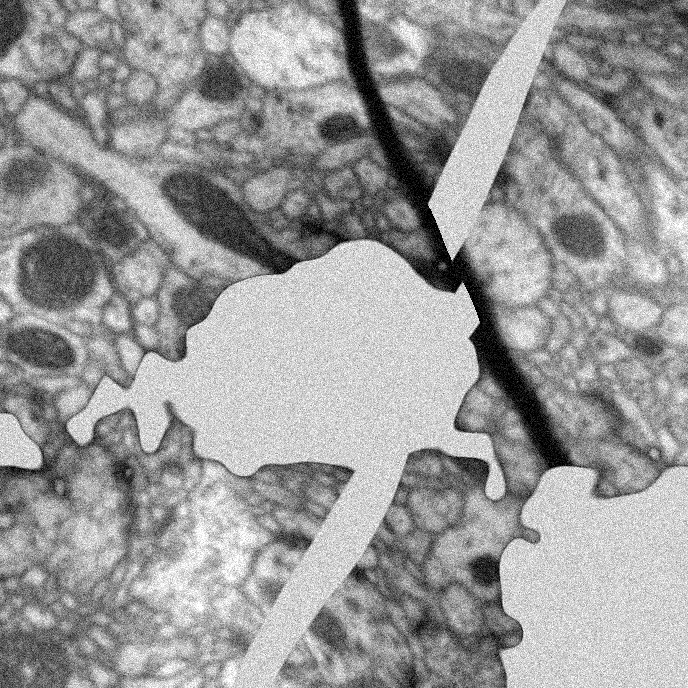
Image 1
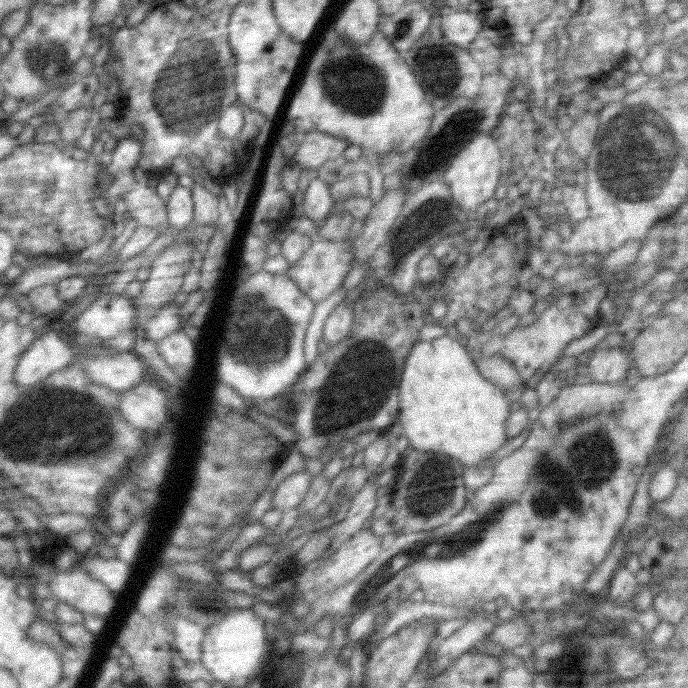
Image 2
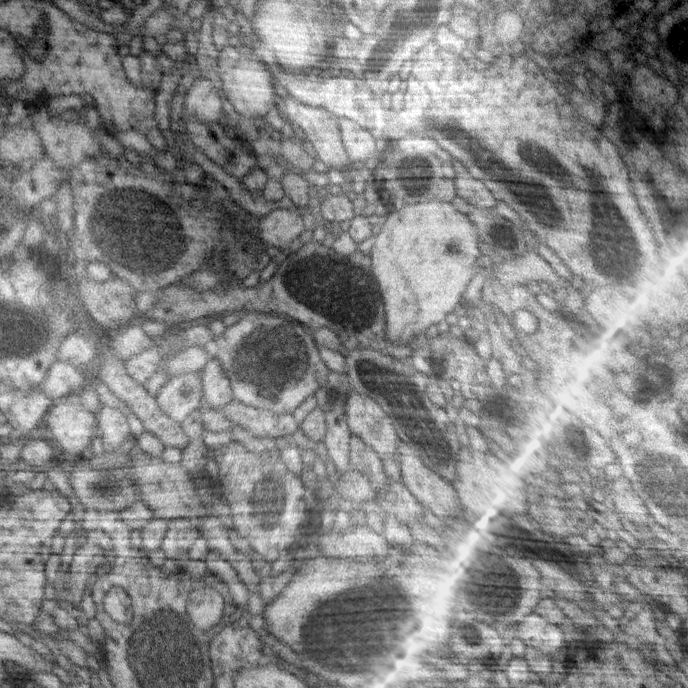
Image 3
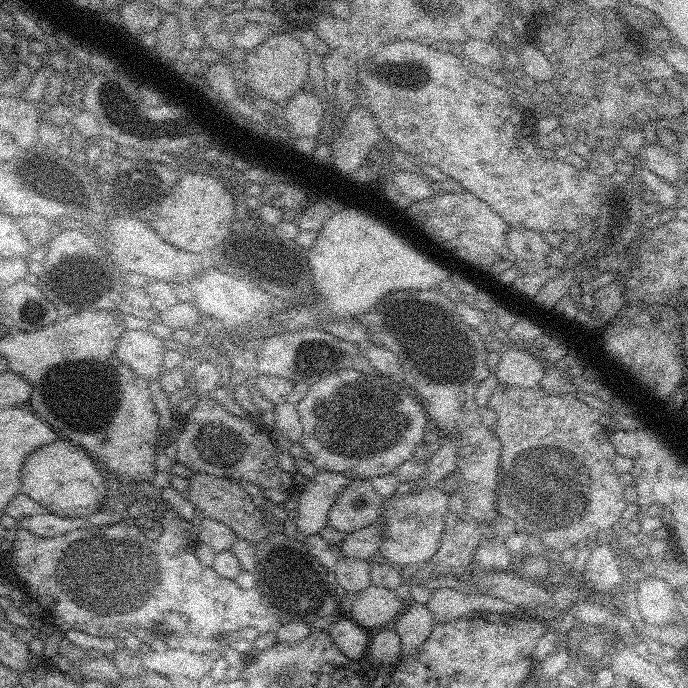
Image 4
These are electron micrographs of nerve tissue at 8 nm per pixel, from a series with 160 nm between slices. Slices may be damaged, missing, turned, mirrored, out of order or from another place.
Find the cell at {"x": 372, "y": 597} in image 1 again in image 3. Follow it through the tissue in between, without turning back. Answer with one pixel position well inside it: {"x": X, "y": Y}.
{"x": 232, "y": 648}

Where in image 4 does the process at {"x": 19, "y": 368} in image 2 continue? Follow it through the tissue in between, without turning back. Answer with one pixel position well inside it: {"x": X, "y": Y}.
{"x": 384, "y": 646}

